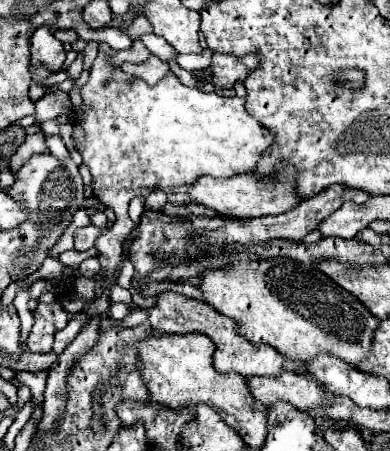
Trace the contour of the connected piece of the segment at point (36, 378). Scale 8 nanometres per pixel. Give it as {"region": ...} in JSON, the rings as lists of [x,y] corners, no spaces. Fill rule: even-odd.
{"region":[[[47,370],[39,372],[25,372],[19,371],[16,374],[16,379],[20,380],[24,385],[28,386],[32,395],[38,395],[32,398],[33,409],[37,404],[41,403],[44,399],[44,391],[46,386],[46,379],[48,376]]]}

